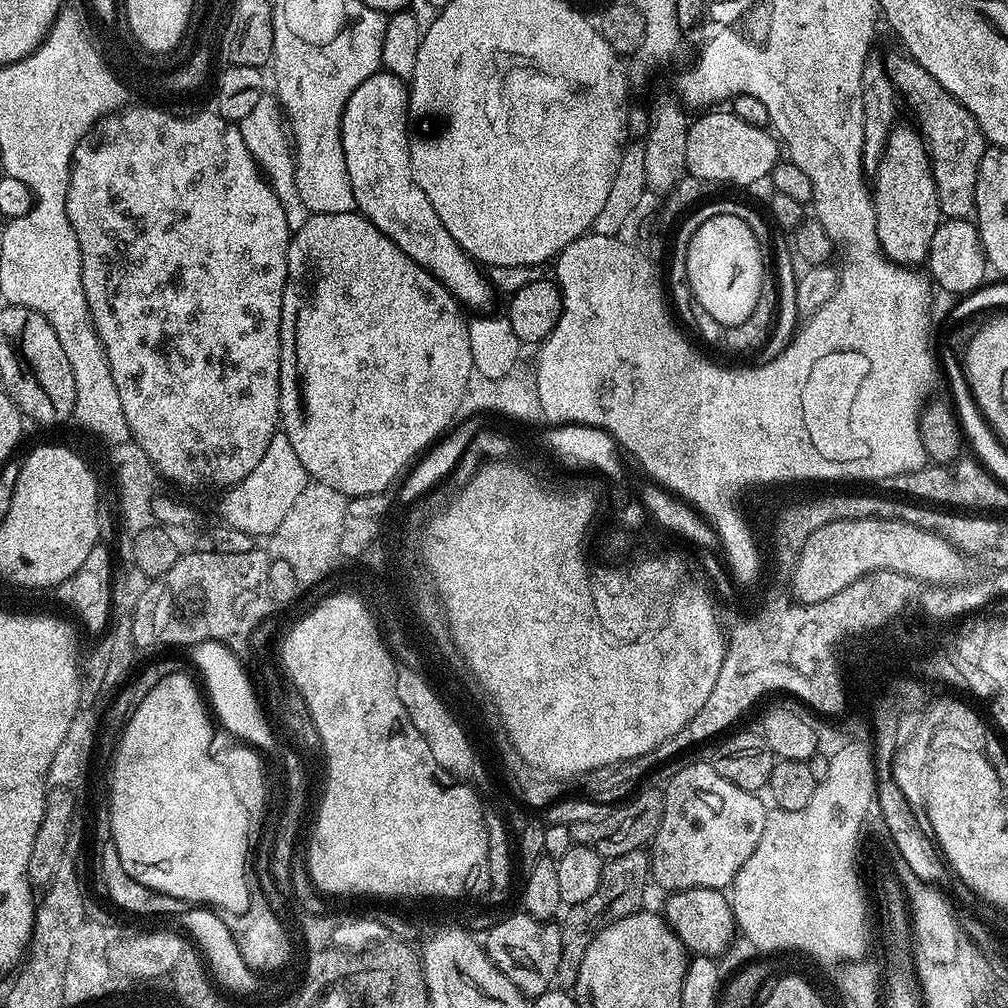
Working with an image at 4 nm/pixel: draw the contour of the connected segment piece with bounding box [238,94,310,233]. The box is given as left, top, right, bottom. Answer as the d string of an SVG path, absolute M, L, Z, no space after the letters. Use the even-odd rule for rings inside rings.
M265 94L262 98L258 98L254 110L250 110L246 118L238 121L238 127L242 134L242 142L246 142L246 150L250 150L254 162L264 173L264 179L274 190L278 202L282 202L289 233L302 230L302 226L306 226L310 213L306 202L302 202L302 194L298 194L296 158L289 133L286 131L286 117L280 107L279 99L272 94Z

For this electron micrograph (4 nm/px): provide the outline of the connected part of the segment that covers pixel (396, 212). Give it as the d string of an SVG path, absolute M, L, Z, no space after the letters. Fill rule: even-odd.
M381 70L366 78L366 82L350 94L340 116L340 138L356 208L417 266L439 280L465 309L487 309L484 307L492 300L493 285L489 277L487 280L479 272L477 261L467 256L462 246L450 238L450 230L442 226L434 206L430 206L430 198L426 198L422 186L418 186L410 162L409 135L405 81Z

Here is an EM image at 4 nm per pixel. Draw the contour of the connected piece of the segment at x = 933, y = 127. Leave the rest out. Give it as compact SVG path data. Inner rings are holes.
M912 59L914 68L914 103L911 111L916 111L920 122L918 130L925 148L928 149L928 161L932 164L932 177L936 183L936 193L940 203L941 217L949 220L963 220L973 215L976 203L974 190L978 182L978 166L986 141L978 122L941 84Z

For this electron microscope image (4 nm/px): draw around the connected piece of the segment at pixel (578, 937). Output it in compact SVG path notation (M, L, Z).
M644 848L630 850L630 854L613 856L605 863L602 882L598 882L598 890L586 898L586 902L571 905L563 913L562 919L562 958L558 962L555 983L561 989L572 990L576 987L578 970L582 970L582 958L586 958L586 950L590 950L590 942L606 926L610 926L618 918L626 918L630 914L641 911L644 891L650 884L652 861Z

